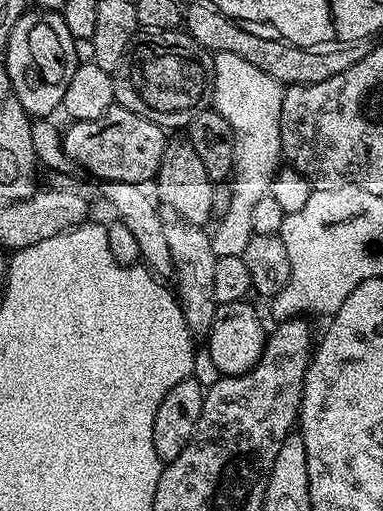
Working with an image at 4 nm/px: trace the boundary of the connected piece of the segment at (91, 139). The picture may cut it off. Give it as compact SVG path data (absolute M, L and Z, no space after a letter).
M114 104L109 108L109 110L103 112L98 119L83 120L82 122L70 121L68 125L69 127L64 127L63 137L61 140L62 147L65 149L68 161L73 164L74 162L78 162L78 164L81 165L87 173L94 174L94 176L97 177L97 180L100 180L101 182L126 182L127 184L139 184L140 182L143 182L149 184L156 179L157 170L161 167L161 161L163 160L163 148L167 141L166 131L159 124L155 124L151 120L147 120L143 116L139 116L135 112L131 112L127 108Z

